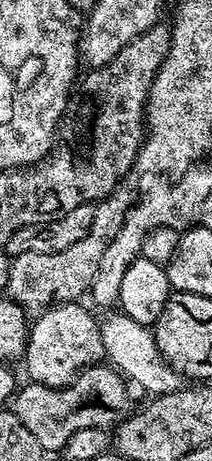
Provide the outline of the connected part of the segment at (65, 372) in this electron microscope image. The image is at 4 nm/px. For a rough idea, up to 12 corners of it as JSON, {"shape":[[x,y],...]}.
{"shape":[[79,301],[30,326],[28,378],[66,386],[105,357],[100,324]]}

